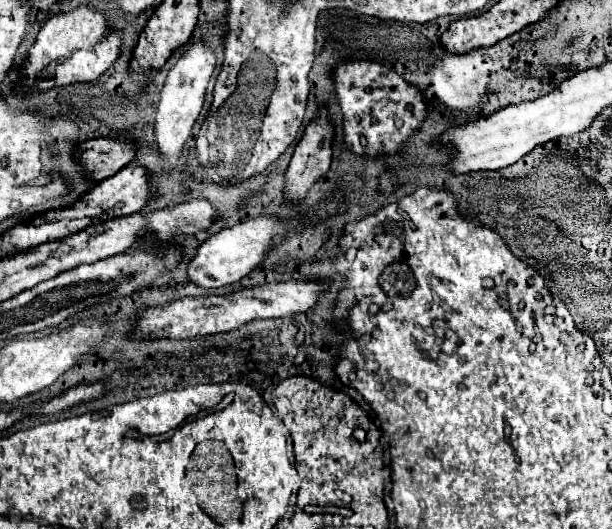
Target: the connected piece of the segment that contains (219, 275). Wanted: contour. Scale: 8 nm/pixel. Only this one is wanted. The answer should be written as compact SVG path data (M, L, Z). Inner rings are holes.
M255 217L243 223L237 223L233 227L225 227L219 233L211 235L207 241L199 243L197 253L187 265L187 277L195 285L207 287L207 289L237 283L241 277L245 277L249 271L253 271L261 263L269 243L273 239L279 241L285 235L287 235L287 227L283 227L281 223L275 223L269 217Z

